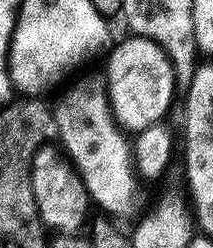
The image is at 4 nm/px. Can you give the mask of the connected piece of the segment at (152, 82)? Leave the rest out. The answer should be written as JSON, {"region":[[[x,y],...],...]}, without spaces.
{"region":[[[126,38],[110,48],[111,56],[107,59],[105,70],[107,95],[111,98],[111,111],[116,122],[128,132],[138,133],[160,122],[164,118],[162,115],[170,109],[177,92],[175,66],[152,39]]]}

